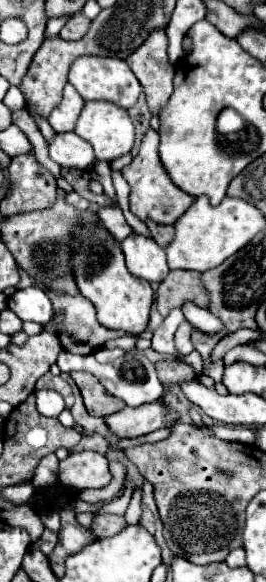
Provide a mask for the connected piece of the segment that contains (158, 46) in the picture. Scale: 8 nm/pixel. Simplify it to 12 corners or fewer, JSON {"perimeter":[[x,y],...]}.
{"perimeter":[[165,27],[125,59],[151,113],[173,93]]}

